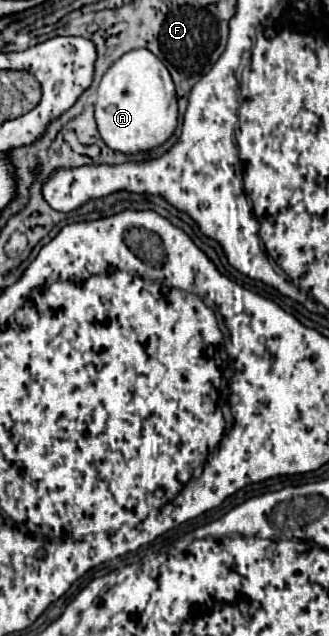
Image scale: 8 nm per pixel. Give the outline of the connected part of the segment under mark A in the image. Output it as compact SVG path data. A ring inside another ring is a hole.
M133 49L121 55L97 87L95 121L107 147L121 153L149 151L167 141L177 127L175 85L167 67L149 49Z

